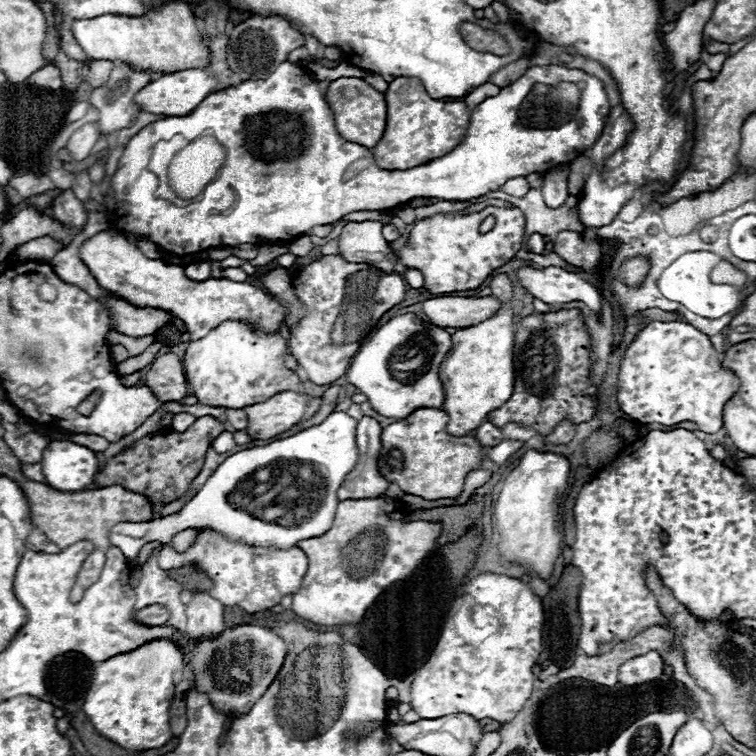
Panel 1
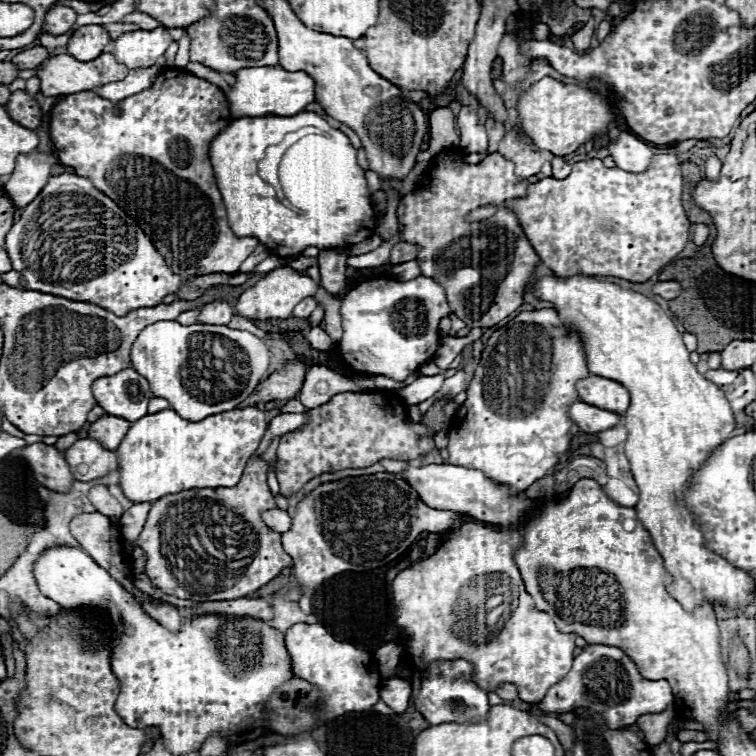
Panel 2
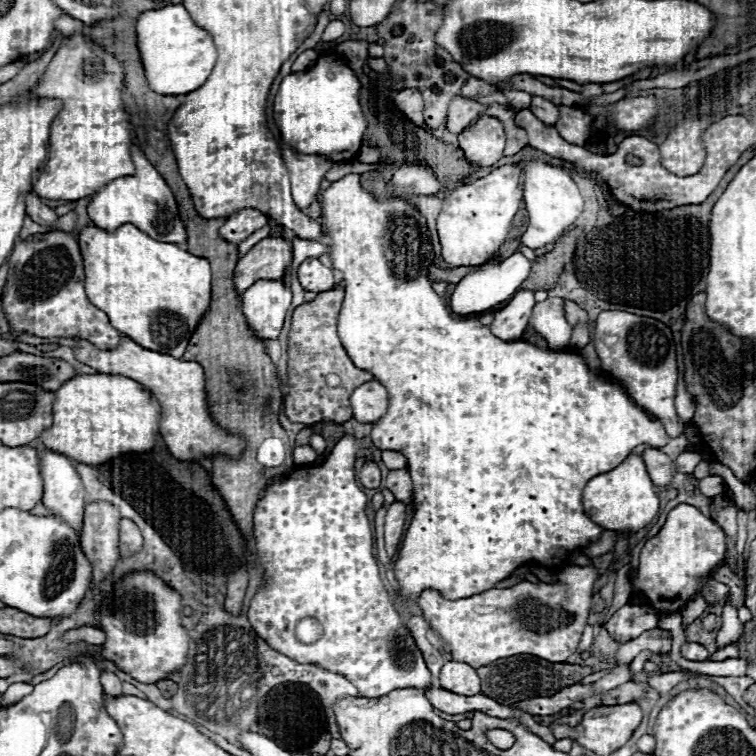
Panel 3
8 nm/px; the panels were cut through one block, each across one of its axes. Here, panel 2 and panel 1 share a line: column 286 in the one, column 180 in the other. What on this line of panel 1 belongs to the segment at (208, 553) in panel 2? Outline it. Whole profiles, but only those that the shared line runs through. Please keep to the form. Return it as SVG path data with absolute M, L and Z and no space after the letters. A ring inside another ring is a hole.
M202 532L196 540L196 544L184 552L176 554L170 544L162 550L160 568L182 568L186 564L198 564L212 580L214 588L210 590L210 596L216 600L222 600L224 606L240 606L244 612L262 612L268 608L274 608L280 604L280 600L286 594L298 592L302 584L302 576L306 574L308 560L306 554L292 546L288 550L276 550L276 548L250 548L248 544L238 544L226 540L218 532Z

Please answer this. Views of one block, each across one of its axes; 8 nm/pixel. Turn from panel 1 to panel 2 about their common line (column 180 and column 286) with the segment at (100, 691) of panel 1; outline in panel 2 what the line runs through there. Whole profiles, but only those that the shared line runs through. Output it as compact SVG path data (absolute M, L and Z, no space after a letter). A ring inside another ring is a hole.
M80 546L46 548L34 562L34 578L44 596L64 608L102 608L116 628L112 670L120 682L116 712L132 728L158 726L170 754L200 750L202 742L212 734L222 734L230 744L256 740L260 722L266 722L264 704L276 686L294 678L290 656L284 646L284 634L270 628L262 620L232 616L186 616L178 634L166 630L146 616L142 606L128 594L104 568L100 568Z

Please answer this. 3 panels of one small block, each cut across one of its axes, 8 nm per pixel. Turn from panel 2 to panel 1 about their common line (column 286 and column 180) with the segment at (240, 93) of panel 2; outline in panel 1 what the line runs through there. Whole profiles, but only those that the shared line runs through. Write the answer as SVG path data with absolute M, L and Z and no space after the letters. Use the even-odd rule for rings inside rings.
M188 68L182 72L164 74L152 82L148 82L136 96L134 102L140 106L140 110L150 114L166 114L166 116L186 116L192 112L216 86L216 80L210 76L208 70L200 68Z

